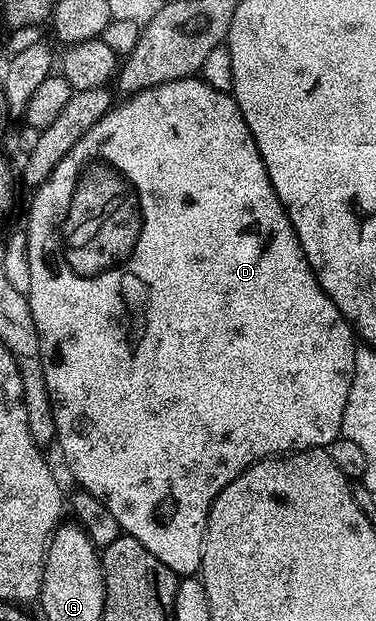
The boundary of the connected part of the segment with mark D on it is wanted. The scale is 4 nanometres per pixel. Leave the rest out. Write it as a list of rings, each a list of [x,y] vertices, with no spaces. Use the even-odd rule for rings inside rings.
[[[189,78],[189,79],[182,79],[182,80],[174,80],[174,81],[166,81],[166,82],[164,82],[164,83],[163,83],[163,84],[160,84],[160,85],[156,85],[156,86],[154,86],[154,87],[148,87],[148,88],[146,88],[146,89],[144,89],[144,90],[143,90],[143,91],[142,91],[142,92],[137,92],[137,93],[135,93],[135,94],[134,94],[134,95],[127,95],[127,96],[126,96],[126,97],[125,97],[125,99],[123,99],[123,100],[122,100],[122,101],[124,101],[124,102],[123,102],[123,104],[120,104],[120,102],[118,102],[118,103],[115,103],[115,104],[114,104],[114,105],[113,105],[113,107],[112,107],[112,108],[111,108],[111,109],[110,109],[110,111],[108,111],[108,112],[106,112],[106,113],[105,113],[105,114],[104,114],[104,116],[103,116],[103,117],[102,117],[102,118],[100,118],[100,119],[99,119],[99,121],[98,121],[98,122],[96,122],[96,124],[95,124],[95,125],[94,125],[94,126],[92,126],[92,127],[91,127],[91,129],[90,129],[90,130],[88,130],[88,132],[87,132],[87,133],[85,133],[85,134],[84,134],[84,136],[83,136],[83,137],[82,137],[82,138],[80,138],[80,140],[79,140],[79,141],[78,141],[78,142],[76,142],[76,144],[75,144],[75,145],[74,145],[74,146],[72,146],[72,148],[71,148],[71,149],[70,149],[70,150],[68,150],[68,152],[67,152],[67,153],[66,153],[66,154],[64,154],[64,158],[63,158],[63,159],[62,159],[62,161],[61,161],[61,162],[60,162],[60,166],[56,166],[56,170],[52,170],[52,174],[51,174],[51,175],[50,175],[50,177],[49,177],[49,178],[48,178],[48,179],[47,179],[47,180],[46,180],[46,181],[44,181],[44,182],[43,182],[43,183],[42,183],[42,185],[40,185],[40,186],[39,186],[39,188],[38,188],[38,189],[37,189],[37,190],[36,190],[36,191],[35,191],[35,192],[34,192],[34,193],[33,193],[33,196],[34,196],[34,201],[32,201],[32,202],[31,202],[31,204],[30,204],[30,225],[28,225],[28,226],[27,226],[27,228],[26,228],[26,272],[27,272],[27,274],[28,274],[28,275],[30,275],[30,292],[29,292],[29,288],[28,288],[28,299],[29,299],[29,301],[30,301],[30,309],[31,309],[31,310],[32,310],[32,322],[36,322],[36,334],[37,334],[37,335],[38,335],[38,337],[39,337],[39,338],[40,338],[40,354],[41,354],[41,355],[42,355],[42,361],[43,361],[43,362],[44,362],[44,382],[45,382],[45,383],[46,383],[46,385],[47,385],[47,386],[48,386],[48,394],[49,394],[49,395],[50,395],[50,398],[51,398],[51,401],[52,401],[52,403],[53,403],[53,406],[54,406],[54,421],[55,421],[55,422],[56,422],[56,430],[57,430],[57,431],[58,431],[58,435],[57,435],[57,437],[56,437],[56,444],[57,444],[57,447],[59,447],[59,446],[60,446],[60,447],[62,447],[62,456],[63,456],[63,458],[64,458],[64,459],[66,459],[66,464],[67,464],[67,466],[68,466],[68,467],[70,467],[70,472],[71,472],[71,474],[72,474],[72,475],[74,475],[74,480],[75,480],[75,482],[76,482],[76,483],[78,483],[78,485],[77,485],[77,487],[78,487],[78,488],[79,488],[79,489],[81,489],[81,491],[84,491],[84,492],[91,492],[91,494],[92,494],[92,495],[93,495],[93,496],[95,496],[95,497],[96,497],[96,498],[100,498],[100,502],[104,502],[104,506],[108,506],[108,510],[112,510],[112,518],[116,518],[116,522],[117,522],[117,523],[118,523],[118,524],[119,524],[119,526],[120,526],[120,527],[121,527],[121,528],[122,528],[122,531],[123,531],[123,533],[125,533],[125,535],[127,535],[127,536],[131,536],[131,537],[132,537],[132,538],[136,538],[136,542],[140,542],[140,543],[141,543],[141,544],[143,544],[143,545],[144,545],[144,546],[145,546],[145,548],[147,548],[147,549],[148,549],[148,550],[152,550],[152,554],[156,554],[156,558],[160,558],[160,562],[164,562],[164,566],[168,566],[168,570],[172,570],[172,571],[173,571],[173,572],[174,572],[174,573],[175,573],[175,574],[177,574],[177,575],[178,575],[178,576],[179,576],[179,577],[183,577],[183,576],[193,576],[193,575],[195,575],[195,573],[197,573],[197,572],[198,572],[198,571],[199,571],[199,569],[201,569],[201,567],[202,567],[202,546],[203,546],[203,543],[204,543],[204,541],[205,541],[205,538],[206,538],[206,523],[207,523],[207,522],[208,522],[208,514],[209,514],[209,513],[210,513],[210,508],[211,508],[211,506],[213,506],[213,505],[214,505],[214,499],[215,499],[215,498],[217,498],[217,497],[218,497],[218,495],[219,495],[219,494],[220,494],[220,490],[224,490],[224,486],[228,486],[228,485],[229,485],[229,484],[231,484],[231,482],[232,482],[232,481],[234,481],[234,480],[235,480],[235,479],[236,479],[236,477],[237,477],[237,476],[239,476],[239,475],[240,475],[240,474],[241,474],[241,473],[242,473],[242,472],[243,472],[243,471],[244,471],[244,470],[248,470],[248,469],[249,469],[249,468],[250,468],[250,467],[252,467],[252,466],[253,466],[253,464],[254,464],[254,463],[255,463],[255,462],[257,462],[257,460],[264,460],[264,459],[267,459],[267,458],[270,458],[270,457],[273,457],[273,456],[274,456],[274,455],[275,455],[275,454],[289,454],[289,453],[292,453],[292,452],[296,452],[296,451],[299,451],[299,450],[305,450],[305,449],[307,449],[307,448],[326,448],[326,447],[327,447],[327,446],[330,446],[330,443],[332,443],[332,442],[333,442],[333,440],[334,440],[334,439],[336,439],[336,440],[338,440],[338,439],[339,439],[339,437],[341,437],[341,435],[342,435],[342,430],[341,430],[341,420],[342,420],[342,419],[343,419],[343,418],[344,418],[344,408],[345,408],[345,403],[346,403],[346,402],[348,402],[348,392],[349,392],[349,387],[350,387],[350,386],[352,386],[352,374],[353,374],[353,373],[354,373],[354,367],[355,367],[355,366],[356,366],[356,354],[355,354],[355,353],[354,353],[354,349],[355,349],[355,347],[356,347],[356,333],[355,333],[355,331],[354,331],[354,329],[353,329],[353,327],[352,327],[352,325],[351,325],[351,323],[350,323],[350,321],[349,321],[349,320],[347,320],[347,319],[346,319],[346,317],[345,317],[345,316],[343,316],[343,315],[342,315],[342,312],[341,312],[341,310],[340,310],[340,309],[339,309],[339,308],[337,308],[337,306],[335,306],[335,305],[334,305],[334,303],[333,303],[333,302],[332,302],[332,298],[328,298],[328,294],[324,294],[324,290],[323,290],[323,289],[322,289],[322,287],[321,287],[321,286],[320,286],[320,282],[319,282],[319,281],[318,281],[318,273],[317,273],[317,272],[313,272],[313,271],[312,271],[312,269],[310,269],[310,263],[309,263],[309,262],[308,262],[308,258],[307,258],[307,257],[306,257],[306,255],[305,255],[305,254],[304,254],[304,250],[303,250],[303,249],[302,249],[302,243],[301,243],[301,242],[300,242],[300,238],[299,238],[299,237],[298,237],[298,235],[297,235],[297,234],[296,234],[296,230],[295,230],[295,229],[294,229],[294,227],[293,227],[293,226],[292,226],[292,222],[291,222],[291,221],[290,221],[290,219],[289,219],[289,218],[288,218],[288,214],[287,214],[287,213],[286,213],[286,211],[285,211],[285,210],[284,210],[284,206],[283,206],[283,205],[282,205],[282,203],[281,203],[281,202],[280,202],[280,198],[276,198],[276,190],[272,190],[272,182],[271,182],[271,181],[270,181],[270,179],[269,179],[269,178],[268,178],[268,174],[267,174],[267,173],[266,173],[266,171],[265,171],[265,170],[264,170],[264,162],[263,162],[263,161],[262,161],[262,159],[261,159],[261,158],[260,158],[260,150],[259,150],[259,149],[258,149],[258,147],[257,147],[257,146],[256,146],[256,142],[255,142],[255,141],[254,141],[254,139],[253,139],[253,138],[252,138],[252,130],[248,130],[248,122],[244,122],[244,114],[243,114],[243,113],[242,113],[242,111],[241,111],[241,110],[240,110],[240,106],[239,106],[239,105],[238,105],[238,103],[236,103],[236,102],[235,102],[235,101],[234,101],[234,97],[233,97],[233,95],[231,95],[231,93],[230,93],[230,92],[221,92],[221,91],[220,91],[220,90],[216,90],[216,89],[215,89],[215,88],[214,88],[214,87],[213,87],[213,86],[212,86],[212,85],[210,85],[210,84],[208,84],[208,83],[206,83],[206,81],[205,81],[205,80],[203,80],[203,79],[201,79],[201,78]]]

